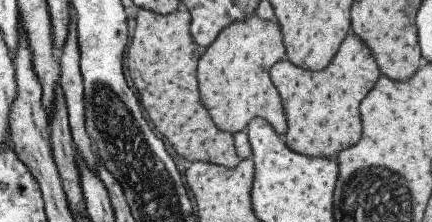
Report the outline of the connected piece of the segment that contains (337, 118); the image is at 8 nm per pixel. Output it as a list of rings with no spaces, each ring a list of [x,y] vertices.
[[[352,35],[342,41],[330,65],[318,73],[294,67],[288,61],[278,61],[270,71],[270,81],[280,93],[287,130],[286,147],[306,157],[336,157],[338,151],[356,145],[360,139],[358,103],[374,87],[378,67],[368,49]]]

